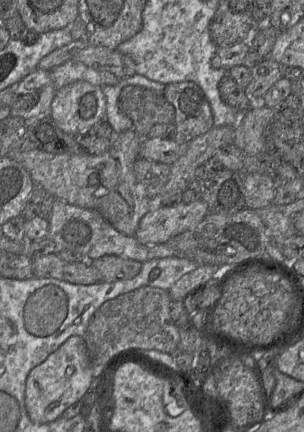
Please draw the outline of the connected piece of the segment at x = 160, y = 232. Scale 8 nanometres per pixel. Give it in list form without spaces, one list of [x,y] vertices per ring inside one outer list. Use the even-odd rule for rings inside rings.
[[[202,199],[171,206],[154,204],[140,220],[134,237],[145,245],[167,243],[174,236],[195,227],[208,214],[207,203]]]

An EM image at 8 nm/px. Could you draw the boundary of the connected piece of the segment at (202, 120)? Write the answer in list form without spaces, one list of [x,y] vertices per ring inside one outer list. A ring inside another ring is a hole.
[[[194,82],[165,84],[164,97],[175,109],[175,141],[188,143],[214,127],[210,105],[202,89]]]

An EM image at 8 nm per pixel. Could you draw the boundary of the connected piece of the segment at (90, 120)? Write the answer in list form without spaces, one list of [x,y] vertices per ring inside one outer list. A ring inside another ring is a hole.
[[[78,81],[56,90],[49,116],[65,133],[72,136],[87,132],[94,124],[105,120],[106,98],[100,86]]]

